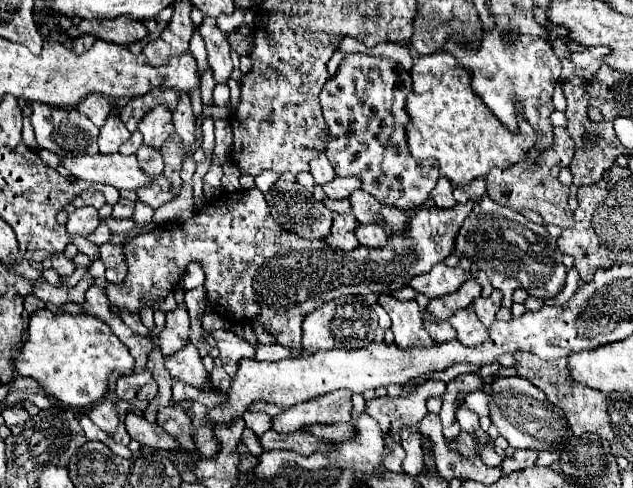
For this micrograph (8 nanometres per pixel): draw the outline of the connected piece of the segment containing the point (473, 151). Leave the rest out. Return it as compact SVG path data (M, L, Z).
M451 53L415 57L409 73L413 79L413 91L405 103L409 115L409 123L405 125L409 153L415 159L437 159L441 173L453 185L467 185L475 177L485 177L493 167L511 167L533 147L535 135L529 123L521 119L519 133L507 131L489 107L485 107L483 99L473 93L469 71Z

